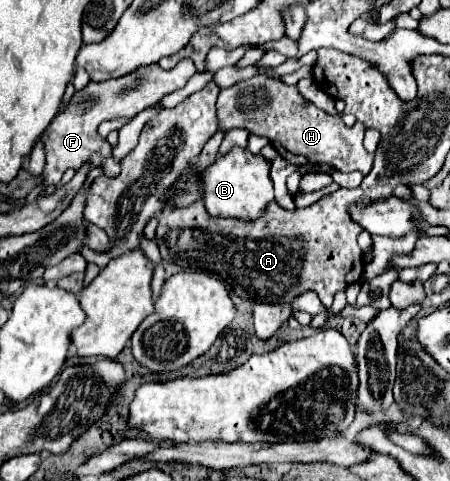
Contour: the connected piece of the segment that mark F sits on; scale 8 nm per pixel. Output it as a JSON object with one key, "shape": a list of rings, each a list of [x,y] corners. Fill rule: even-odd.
{"shape":[[[182,59],[174,69],[162,69],[158,63],[138,67],[136,71],[122,75],[118,79],[108,79],[102,83],[90,81],[82,91],[76,91],[68,107],[62,107],[52,119],[50,127],[42,133],[42,141],[46,145],[46,165],[43,169],[44,181],[37,185],[26,197],[27,203],[37,201],[42,189],[48,185],[58,185],[66,169],[78,169],[84,161],[92,161],[98,167],[106,157],[110,157],[112,147],[106,139],[102,139],[96,129],[102,121],[118,119],[118,117],[134,117],[142,109],[162,101],[172,91],[186,85],[186,81],[196,73],[192,59]]]}

